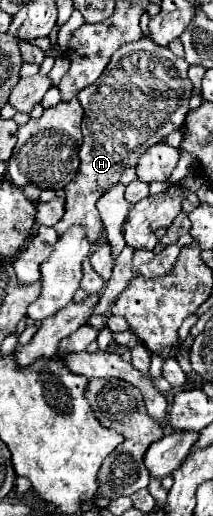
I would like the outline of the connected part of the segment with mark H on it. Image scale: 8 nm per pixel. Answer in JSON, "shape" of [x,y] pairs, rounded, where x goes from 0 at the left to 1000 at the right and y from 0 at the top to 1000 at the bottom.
{"shape":[[[653,76],[634,83],[596,83],[568,91],[512,118],[512,130],[474,141],[455,161],[427,169],[399,169],[362,192],[380,196],[399,223],[390,223],[390,281],[371,289],[371,308],[380,308],[380,339],[333,351],[305,362],[305,417],[296,424],[258,436],[268,452],[296,455],[324,440],[390,440],[408,452],[408,463],[427,475],[455,475],[474,455],[484,455],[484,432],[455,409],[455,390],[474,378],[531,362],[531,355],[559,355],[577,331],[596,324],[634,324],[653,300],[671,300],[709,281],[756,277],[784,269],[793,258],[831,254],[887,219],[887,192],[906,165],[878,149],[887,122],[850,110],[822,110],[793,91],[756,91],[718,83],[709,76]]]}

